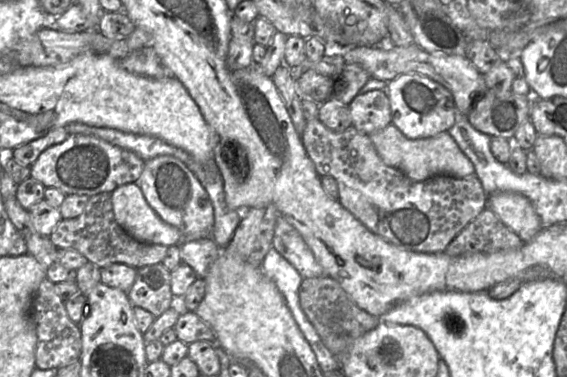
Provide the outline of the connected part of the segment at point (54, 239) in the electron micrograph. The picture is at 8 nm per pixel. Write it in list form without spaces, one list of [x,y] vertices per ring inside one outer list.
[[[108,192],[89,197],[83,212],[75,218],[62,219],[49,235],[49,239],[58,249],[76,250],[99,268],[122,263],[139,269],[162,263],[169,248],[165,245],[140,242],[122,229],[115,220],[111,193]]]

